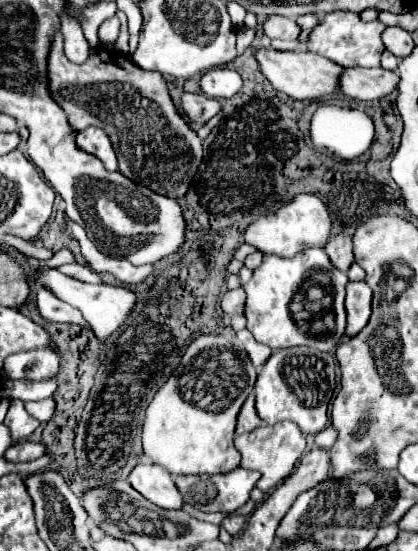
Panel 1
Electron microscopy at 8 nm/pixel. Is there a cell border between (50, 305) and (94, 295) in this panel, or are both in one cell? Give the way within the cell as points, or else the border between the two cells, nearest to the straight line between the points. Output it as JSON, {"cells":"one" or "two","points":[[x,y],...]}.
{"cells":"two","points":[[36,283],[41,284],[41,287],[49,288],[60,300],[71,304],[74,308],[78,308],[88,321],[91,329]]}

